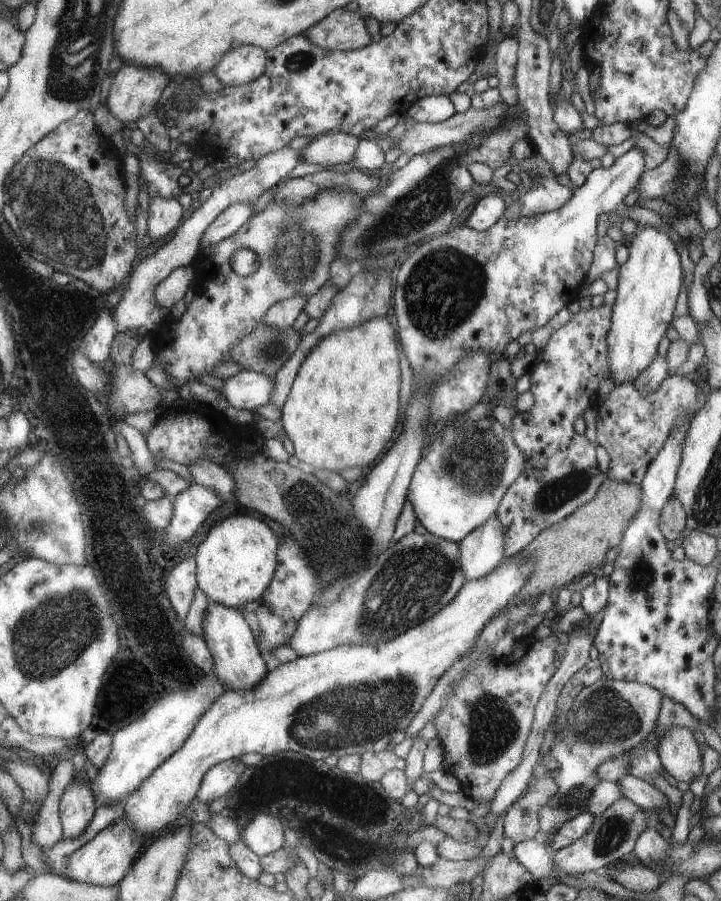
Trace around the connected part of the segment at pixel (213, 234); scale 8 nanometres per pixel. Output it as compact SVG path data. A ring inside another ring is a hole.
M233 203L222 210L204 230L198 242L200 249L217 244L220 240L233 234L240 224L251 216L253 203Z

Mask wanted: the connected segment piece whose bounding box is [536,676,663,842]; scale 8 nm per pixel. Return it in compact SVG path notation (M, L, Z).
M607 676L581 689L564 715L565 726L554 736L555 740L547 752L559 763L557 768L549 771L556 780L558 790L538 813L540 832L536 839L539 842L544 842L566 820L586 812L591 789L600 782L594 773L598 764L618 758L639 741L651 738L649 734L653 734L656 727L662 698L662 694L653 687L635 681L616 681Z

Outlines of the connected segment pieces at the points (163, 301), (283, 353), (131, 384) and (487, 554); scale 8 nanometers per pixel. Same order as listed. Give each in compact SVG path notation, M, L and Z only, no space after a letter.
M191 265L175 267L154 290L155 302L166 309L183 298L187 288L194 285L194 270Z
M257 321L228 352L229 360L243 370L274 378L276 372L289 360L303 338L300 330L277 328Z
M111 365L110 371L113 372L113 380L107 403L115 416L123 418L161 404L159 388L143 372L134 370L130 365Z
M495 514L458 542L458 563L464 580L479 578L496 567L503 556L504 530Z

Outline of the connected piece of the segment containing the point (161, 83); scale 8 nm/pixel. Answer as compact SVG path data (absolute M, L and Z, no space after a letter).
M122 64L114 74L107 107L122 123L135 122L154 111L167 84L167 77L159 69Z

